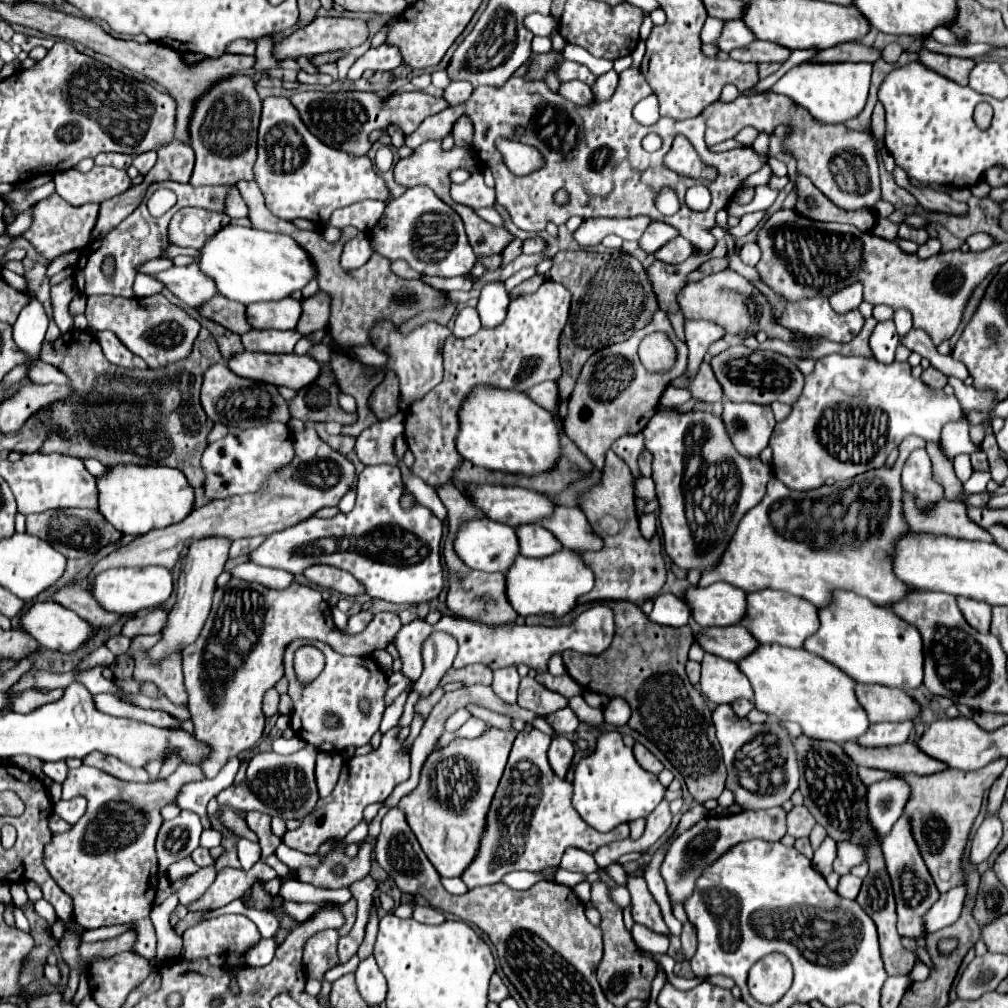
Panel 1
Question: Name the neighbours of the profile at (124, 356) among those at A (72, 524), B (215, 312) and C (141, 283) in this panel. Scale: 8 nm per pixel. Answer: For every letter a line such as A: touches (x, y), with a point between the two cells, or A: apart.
A: apart
B: apart
C: apart

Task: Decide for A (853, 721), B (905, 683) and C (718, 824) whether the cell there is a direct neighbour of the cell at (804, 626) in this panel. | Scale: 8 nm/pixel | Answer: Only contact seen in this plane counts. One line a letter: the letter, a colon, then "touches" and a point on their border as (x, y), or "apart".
A: touches (780, 645)
B: touches (815, 631)
C: apart

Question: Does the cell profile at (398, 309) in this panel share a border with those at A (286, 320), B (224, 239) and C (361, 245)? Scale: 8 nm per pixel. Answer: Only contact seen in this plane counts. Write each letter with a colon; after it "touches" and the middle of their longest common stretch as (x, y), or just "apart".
A: apart
B: touches (292, 239)
C: touches (341, 253)

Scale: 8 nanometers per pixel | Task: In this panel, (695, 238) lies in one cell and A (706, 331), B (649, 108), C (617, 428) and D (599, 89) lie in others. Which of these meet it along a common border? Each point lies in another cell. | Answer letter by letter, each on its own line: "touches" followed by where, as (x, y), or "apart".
A: apart
B: touches (636, 119)
C: apart
D: touches (614, 90)

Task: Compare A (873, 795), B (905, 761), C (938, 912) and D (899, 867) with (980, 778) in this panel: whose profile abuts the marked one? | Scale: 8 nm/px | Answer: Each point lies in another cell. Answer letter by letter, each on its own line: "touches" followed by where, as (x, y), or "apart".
A: touches (910, 792)
B: touches (924, 774)
C: touches (951, 889)
D: touches (920, 854)

